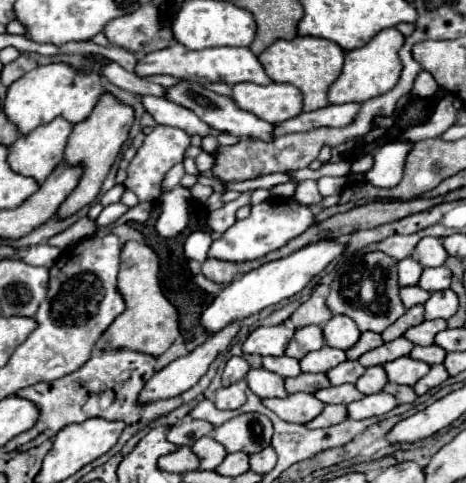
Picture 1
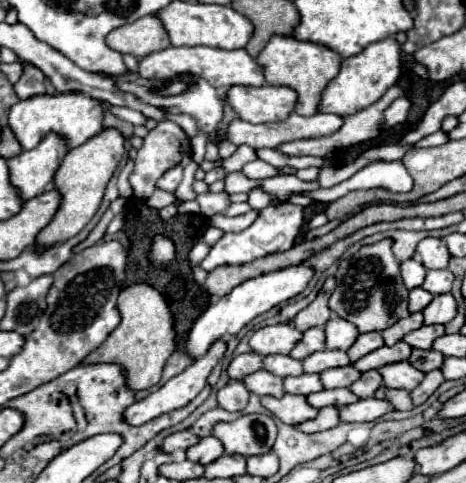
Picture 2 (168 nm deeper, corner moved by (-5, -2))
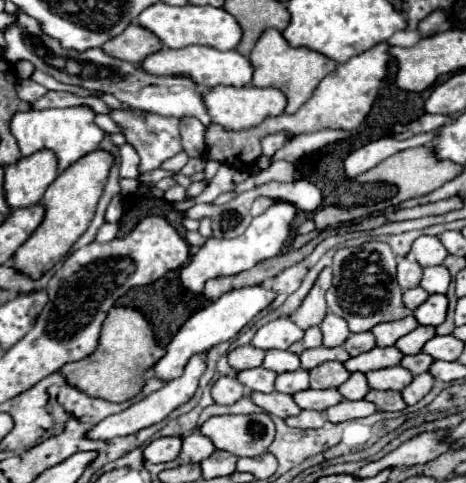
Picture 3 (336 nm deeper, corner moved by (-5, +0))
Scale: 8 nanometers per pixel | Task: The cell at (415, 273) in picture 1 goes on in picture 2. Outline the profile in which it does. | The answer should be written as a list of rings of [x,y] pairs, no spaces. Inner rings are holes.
[[[408,259],[400,265],[400,271],[402,271],[402,279],[404,279],[404,285],[408,289],[414,289],[414,287],[420,287],[424,283],[424,277],[426,277],[426,269],[424,265],[418,261],[418,259]]]

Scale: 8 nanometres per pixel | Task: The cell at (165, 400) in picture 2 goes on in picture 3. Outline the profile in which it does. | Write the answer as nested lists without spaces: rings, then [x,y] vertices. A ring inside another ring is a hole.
[[[204,355],[192,357],[192,359],[186,363],[184,373],[182,373],[178,379],[166,381],[158,391],[150,393],[150,395],[144,397],[142,401],[130,405],[128,409],[124,409],[124,411],[120,411],[120,413],[116,413],[116,415],[110,415],[110,417],[102,419],[98,425],[94,425],[94,427],[86,433],[86,437],[88,437],[88,439],[114,439],[114,437],[134,435],[134,433],[138,433],[138,431],[144,429],[144,427],[150,427],[150,425],[156,425],[156,423],[164,421],[174,409],[178,409],[180,405],[184,405],[184,403],[196,393],[196,389],[198,389],[198,379],[200,379],[200,375],[204,373],[204,369],[206,369],[206,359],[204,359]]]

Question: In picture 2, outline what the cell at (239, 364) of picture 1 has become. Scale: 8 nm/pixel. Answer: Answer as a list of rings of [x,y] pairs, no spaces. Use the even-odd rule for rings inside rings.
[[[244,353],[244,355],[238,355],[232,359],[230,367],[228,367],[228,375],[230,379],[244,379],[246,375],[258,371],[262,365],[262,357],[258,353]]]

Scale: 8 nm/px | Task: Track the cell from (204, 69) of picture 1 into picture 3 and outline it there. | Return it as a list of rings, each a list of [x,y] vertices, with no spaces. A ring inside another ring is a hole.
[[[188,45],[182,49],[160,49],[158,53],[148,55],[142,61],[144,71],[152,75],[182,75],[190,77],[196,85],[200,87],[216,87],[216,85],[226,85],[226,87],[246,87],[252,81],[252,65],[246,57],[242,57],[238,51],[218,51],[214,47],[204,47],[204,45]]]

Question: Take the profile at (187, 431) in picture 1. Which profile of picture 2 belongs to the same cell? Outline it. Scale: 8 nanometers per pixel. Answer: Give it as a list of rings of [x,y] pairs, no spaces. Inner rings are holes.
[[[184,429],[184,431],[178,431],[178,433],[172,433],[164,439],[164,443],[160,445],[162,451],[166,453],[174,453],[176,449],[188,449],[192,445],[196,445],[200,441],[198,435],[194,435],[190,429]]]

